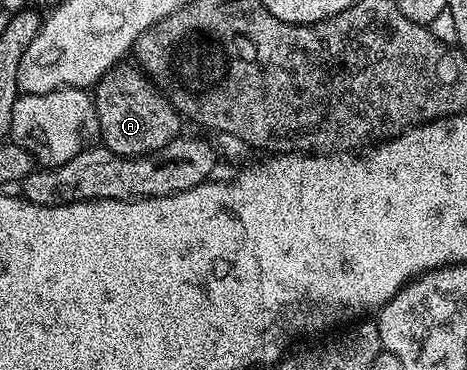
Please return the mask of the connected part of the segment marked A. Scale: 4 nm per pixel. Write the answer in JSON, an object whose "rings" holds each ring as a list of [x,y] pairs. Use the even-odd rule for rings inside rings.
{"rings":[[[118,64],[112,70],[108,70],[97,81],[92,91],[101,129],[99,142],[124,158],[142,158],[145,154],[154,154],[182,137],[183,119],[168,97],[154,85],[148,74],[136,65],[125,65]]]}

